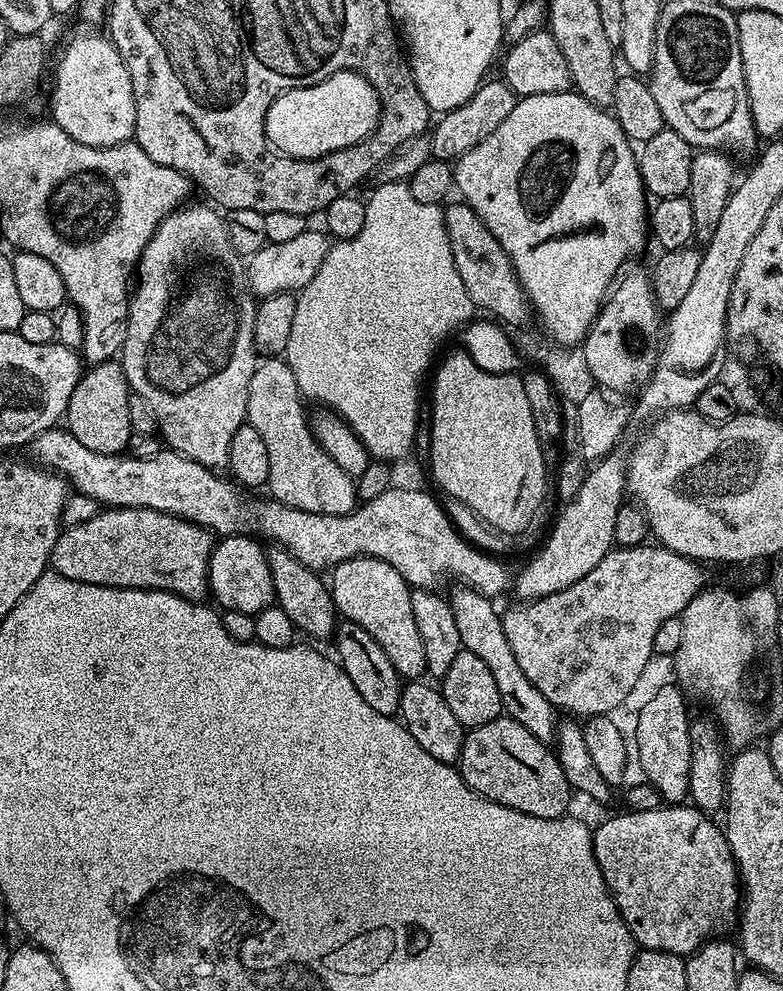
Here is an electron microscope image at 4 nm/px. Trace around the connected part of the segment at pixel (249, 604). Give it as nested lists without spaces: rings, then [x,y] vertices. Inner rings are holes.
[[[225,536],[213,547],[208,563],[208,591],[214,597],[215,603],[221,609],[237,608],[246,614],[255,616],[263,608],[273,607],[276,595],[274,594],[274,578],[270,578],[270,566],[268,565],[268,553],[262,547],[261,541],[251,536]]]

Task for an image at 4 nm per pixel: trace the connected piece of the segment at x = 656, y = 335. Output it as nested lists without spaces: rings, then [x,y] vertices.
[[[627,272],[613,283],[596,321],[582,341],[590,374],[595,383],[609,393],[635,393],[643,388],[656,369],[656,358],[662,347],[662,309],[652,292],[649,273]]]

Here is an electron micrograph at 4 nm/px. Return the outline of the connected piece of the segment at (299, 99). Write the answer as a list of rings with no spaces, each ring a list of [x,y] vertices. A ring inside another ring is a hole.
[[[336,72],[314,86],[283,92],[270,106],[264,129],[268,143],[283,156],[313,160],[368,139],[380,125],[380,113],[380,99],[366,78],[356,72]]]

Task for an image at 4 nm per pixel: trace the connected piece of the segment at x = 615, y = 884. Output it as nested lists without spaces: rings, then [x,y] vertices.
[[[676,802],[645,812],[624,810],[621,816],[612,816],[595,825],[592,845],[602,878],[637,945],[644,950],[669,952],[687,958],[719,933],[716,931],[720,928],[720,920],[728,920],[731,916],[733,919],[742,896],[738,891],[736,862],[721,825],[717,821],[715,824],[712,821],[715,819],[699,808],[684,806]]]

